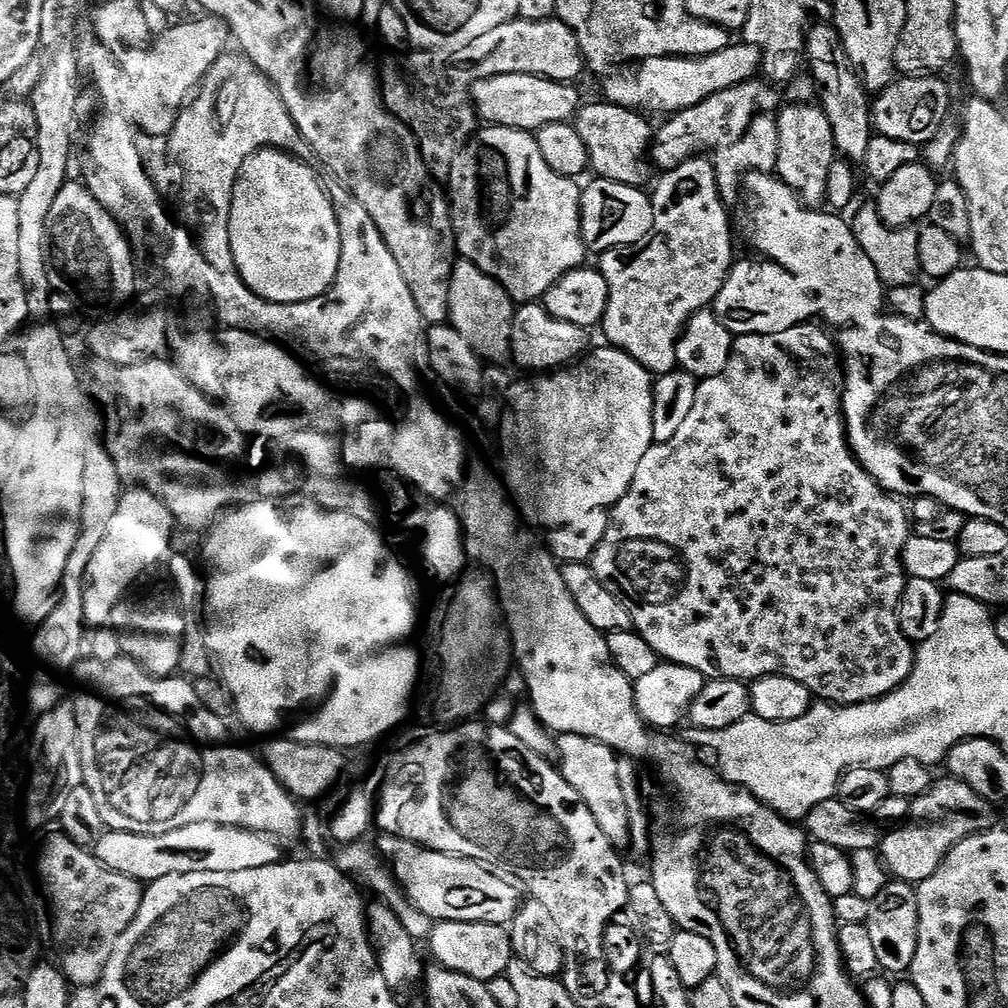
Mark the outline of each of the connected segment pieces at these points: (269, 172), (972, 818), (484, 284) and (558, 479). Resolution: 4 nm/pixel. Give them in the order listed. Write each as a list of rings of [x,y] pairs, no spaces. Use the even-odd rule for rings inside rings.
[[[261,149],[244,160],[243,169],[236,180],[235,190],[232,192],[231,213],[228,216],[230,250],[240,277],[246,282],[249,290],[258,294],[263,300],[275,304],[301,304],[310,298],[320,297],[329,292],[334,278],[337,276],[338,262],[341,261],[341,230],[338,228],[337,215],[334,214],[332,200],[326,195],[319,175],[311,169],[312,166],[299,157],[285,152],[283,149]]]
[[[955,778],[937,779],[932,791],[912,801],[907,821],[893,827],[878,845],[878,856],[885,868],[897,881],[921,884],[944,859],[966,838],[980,832],[991,832],[997,827],[993,801],[982,798],[966,782]]]
[[[467,258],[457,259],[456,269],[452,272],[450,320],[456,326],[468,324],[466,335],[481,357],[504,356],[508,352],[508,335],[512,332],[508,323],[515,318],[516,312],[512,309],[507,290],[494,277],[487,276],[480,267],[479,263]]]
[[[619,346],[603,347],[597,352],[589,351],[571,366],[565,366],[551,374],[533,375],[533,380],[522,381],[512,392],[512,413],[509,414],[508,421],[504,424],[504,437],[500,440],[500,448],[504,451],[504,468],[508,471],[507,479],[511,487],[515,491],[517,488],[536,507],[537,514],[546,523],[552,524],[548,526],[578,522],[578,518],[586,518],[586,514],[591,512],[611,509],[611,504],[618,503],[631,490],[632,483],[635,482],[636,475],[639,474],[640,467],[643,466],[644,459],[647,458],[648,451],[652,448],[652,439],[656,436],[656,392],[652,389],[653,373],[649,372],[633,353],[625,352]]]

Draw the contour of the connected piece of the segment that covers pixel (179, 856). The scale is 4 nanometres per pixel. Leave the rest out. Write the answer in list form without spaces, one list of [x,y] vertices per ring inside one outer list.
[[[198,822],[170,830],[161,836],[108,830],[95,844],[94,854],[104,863],[104,867],[118,874],[126,874],[141,882],[151,882],[170,874],[258,870],[258,866],[280,863],[282,853],[279,847],[281,845],[264,832],[251,832],[214,822]]]

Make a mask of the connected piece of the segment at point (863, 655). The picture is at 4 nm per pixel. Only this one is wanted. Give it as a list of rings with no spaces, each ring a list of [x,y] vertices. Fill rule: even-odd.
[[[809,322],[809,323],[807,323],[807,324],[799,324],[799,325],[798,325],[798,326],[794,326],[794,327],[793,327],[793,328],[791,328],[791,329],[790,329],[790,330],[782,330],[782,334],[758,334],[758,335],[757,335],[757,336],[753,336],[753,335],[751,335],[751,334],[744,334],[744,335],[741,335],[741,337],[742,337],[742,338],[741,338],[741,340],[740,340],[740,337],[739,337],[739,340],[738,340],[738,344],[739,344],[739,348],[738,348],[738,351],[737,351],[737,352],[736,352],[736,353],[735,353],[735,355],[733,355],[733,357],[732,357],[732,359],[731,359],[731,360],[729,360],[729,361],[728,361],[728,365],[727,365],[727,366],[726,366],[726,370],[725,370],[725,371],[724,371],[724,374],[723,374],[723,376],[721,376],[721,377],[719,377],[719,380],[718,380],[718,383],[717,383],[717,384],[720,384],[720,385],[718,385],[718,386],[717,386],[717,388],[716,388],[716,389],[714,389],[714,390],[713,390],[713,392],[712,392],[712,401],[710,401],[710,402],[709,402],[709,404],[708,404],[708,409],[706,409],[706,410],[705,410],[705,412],[704,412],[704,421],[702,421],[702,422],[701,422],[701,424],[700,424],[700,425],[698,425],[698,426],[697,426],[697,428],[696,428],[696,433],[694,433],[694,434],[693,434],[693,436],[692,436],[692,437],[690,437],[690,438],[689,438],[689,440],[688,440],[688,441],[686,441],[686,442],[685,442],[685,444],[680,444],[680,445],[678,445],[678,446],[677,446],[677,448],[676,448],[676,449],[674,449],[674,450],[673,450],[673,452],[672,452],[672,453],[670,453],[670,454],[669,454],[669,456],[668,456],[668,457],[666,457],[666,458],[665,458],[665,460],[664,460],[664,461],[662,461],[662,462],[661,462],[661,464],[660,464],[660,469],[658,469],[658,470],[657,470],[657,472],[656,472],[656,477],[654,477],[654,478],[653,478],[653,480],[652,480],[652,489],[650,489],[650,490],[649,490],[649,492],[648,492],[648,501],[646,501],[646,502],[645,502],[645,504],[644,504],[644,505],[642,505],[642,506],[641,506],[641,508],[640,508],[640,513],[638,513],[638,514],[637,514],[637,516],[636,516],[636,521],[634,521],[634,522],[633,522],[633,524],[632,524],[632,525],[630,525],[630,526],[629,526],[629,528],[628,528],[628,537],[626,537],[626,538],[625,538],[625,540],[624,540],[624,541],[622,541],[622,542],[621,542],[621,544],[620,544],[620,572],[621,572],[621,574],[622,574],[622,575],[624,575],[624,580],[625,580],[625,582],[626,582],[626,583],[628,583],[628,584],[629,584],[629,586],[630,586],[630,587],[632,587],[632,592],[633,592],[633,594],[634,594],[634,595],[636,595],[636,596],[637,596],[637,598],[638,598],[638,599],[640,599],[640,604],[641,604],[641,606],[642,606],[642,607],[644,607],[644,616],[645,616],[645,618],[646,618],[646,619],[648,619],[648,625],[646,625],[646,626],[645,626],[645,628],[642,628],[642,635],[643,635],[643,637],[644,637],[644,639],[645,639],[645,640],[647,640],[647,642],[648,642],[648,645],[649,645],[649,646],[651,646],[651,648],[653,648],[653,649],[654,649],[654,650],[655,650],[655,652],[656,652],[656,654],[657,654],[657,657],[660,657],[660,658],[663,658],[663,659],[664,659],[664,660],[665,660],[665,661],[668,661],[668,662],[671,662],[671,663],[673,663],[673,664],[681,664],[681,665],[682,665],[682,666],[686,666],[686,667],[687,667],[687,668],[693,668],[693,669],[694,669],[694,670],[698,670],[698,671],[699,671],[699,672],[703,672],[703,673],[704,673],[704,675],[705,675],[705,677],[708,677],[708,678],[712,678],[712,677],[715,677],[715,676],[717,676],[717,677],[720,677],[720,678],[723,678],[723,679],[725,679],[725,680],[743,680],[743,681],[745,681],[745,682],[755,682],[755,681],[757,681],[757,680],[761,680],[761,678],[762,678],[762,677],[764,677],[764,676],[775,676],[775,675],[777,675],[777,676],[785,676],[785,677],[786,677],[786,678],[794,678],[794,679],[795,679],[795,680],[797,680],[797,681],[798,681],[798,682],[802,682],[802,683],[803,683],[803,684],[804,684],[804,685],[805,685],[805,686],[806,686],[806,687],[807,687],[807,688],[810,688],[810,689],[812,689],[812,694],[813,694],[813,697],[816,697],[816,698],[819,698],[819,699],[820,699],[820,700],[821,700],[821,701],[824,701],[824,702],[831,702],[831,703],[833,703],[833,704],[835,704],[835,705],[837,705],[837,706],[843,706],[843,705],[845,705],[845,704],[865,704],[865,703],[866,703],[866,702],[870,702],[870,701],[871,701],[871,700],[881,700],[881,698],[883,698],[883,696],[888,696],[888,695],[890,695],[890,694],[891,694],[891,693],[892,693],[892,692],[893,692],[893,690],[895,690],[895,688],[901,688],[901,686],[902,686],[902,685],[903,685],[903,684],[904,684],[904,683],[905,683],[905,682],[906,682],[906,678],[910,678],[910,674],[911,674],[911,673],[912,673],[912,665],[913,665],[913,663],[914,663],[914,644],[913,644],[913,641],[911,641],[911,640],[909,640],[909,639],[908,639],[908,637],[907,637],[907,636],[905,636],[905,635],[904,635],[904,628],[903,628],[903,627],[902,627],[902,626],[901,626],[901,625],[900,625],[900,606],[901,606],[901,604],[903,604],[903,603],[904,603],[904,593],[905,593],[905,591],[906,591],[906,571],[905,571],[905,569],[904,569],[904,561],[903,561],[903,559],[904,559],[904,547],[905,547],[905,546],[906,546],[906,544],[907,544],[907,542],[908,542],[908,537],[909,537],[909,535],[910,535],[910,524],[909,524],[909,528],[908,528],[908,522],[909,522],[909,523],[910,523],[910,512],[909,512],[909,509],[908,509],[908,508],[907,508],[907,507],[906,507],[906,509],[904,509],[904,504],[905,504],[905,501],[904,501],[904,500],[903,500],[903,499],[901,499],[901,497],[900,497],[900,496],[898,496],[898,495],[896,495],[896,494],[893,494],[893,493],[892,493],[892,492],[890,492],[890,491],[888,491],[888,490],[886,490],[886,488],[885,488],[885,487],[884,487],[884,486],[883,486],[883,485],[881,485],[881,484],[880,484],[880,483],[879,483],[879,481],[878,481],[878,480],[877,480],[877,479],[876,479],[876,478],[875,478],[875,477],[873,477],[873,476],[872,476],[872,475],[871,475],[871,474],[869,474],[869,473],[868,473],[868,472],[867,472],[867,471],[866,471],[866,469],[865,469],[865,468],[864,468],[864,466],[863,466],[863,464],[861,464],[861,463],[860,463],[860,461],[859,461],[859,459],[858,459],[858,457],[857,457],[857,455],[856,455],[856,453],[855,453],[855,451],[854,451],[854,449],[853,449],[853,447],[852,447],[852,445],[851,445],[851,443],[850,443],[850,441],[849,441],[849,439],[848,439],[848,433],[847,433],[847,431],[846,431],[846,421],[845,421],[845,419],[844,419],[844,390],[845,390],[845,387],[846,387],[846,372],[845,372],[845,369],[844,369],[844,368],[843,368],[843,367],[842,367],[842,356],[841,356],[841,353],[840,353],[840,352],[839,352],[839,351],[838,351],[838,344],[837,344],[837,341],[836,341],[836,344],[835,344],[835,342],[834,342],[834,341],[832,341],[832,336],[833,336],[833,333],[832,333],[832,332],[831,332],[831,331],[829,331],[829,329],[828,329],[828,328],[826,328],[826,327],[824,327],[824,326],[821,326],[821,325],[820,325],[820,324],[819,324],[819,326],[818,326],[818,325],[816,325],[816,322]]]

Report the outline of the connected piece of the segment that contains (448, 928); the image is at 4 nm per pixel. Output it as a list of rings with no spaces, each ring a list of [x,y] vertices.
[[[445,920],[439,923],[430,938],[432,944],[432,956],[437,965],[442,968],[448,968],[452,972],[464,974],[475,980],[497,980],[499,976],[505,975],[513,967],[512,961],[512,944],[514,948],[514,940],[510,935],[507,927],[499,924],[487,924],[486,922],[454,922],[453,920]]]

